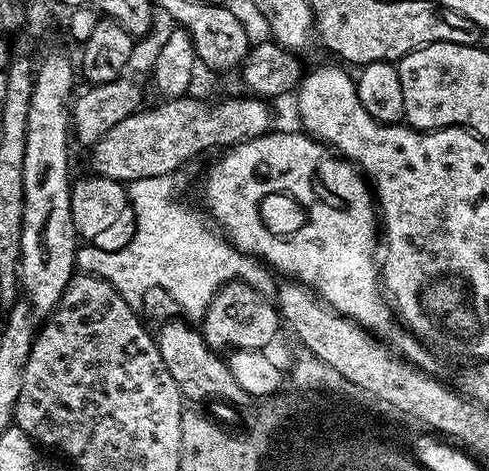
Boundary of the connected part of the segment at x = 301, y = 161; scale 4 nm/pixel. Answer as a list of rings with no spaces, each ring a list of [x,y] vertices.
[[[274,129],[268,135],[261,135],[260,138],[250,139],[246,143],[238,143],[219,155],[222,156],[219,157],[218,163],[212,164],[206,171],[206,180],[202,183],[202,199],[206,202],[207,208],[205,207],[205,210],[208,212],[209,218],[217,224],[221,234],[233,246],[237,247],[239,251],[243,251],[245,255],[252,255],[255,259],[265,263],[279,276],[282,274],[282,277],[287,280],[302,283],[305,287],[311,287],[317,293],[318,298],[323,299],[333,311],[339,311],[344,317],[351,319],[352,322],[359,323],[361,327],[365,327],[367,331],[377,335],[379,339],[388,340],[389,346],[401,355],[407,363],[412,363],[415,367],[423,369],[433,368],[433,357],[435,358],[435,356],[432,354],[431,348],[427,347],[417,335],[404,329],[401,322],[396,321],[396,312],[384,294],[384,288],[380,282],[380,216],[376,210],[376,200],[369,182],[350,160],[343,159],[341,155],[335,153],[326,144],[318,142],[313,135],[305,134],[298,129],[295,129],[295,131]]]

